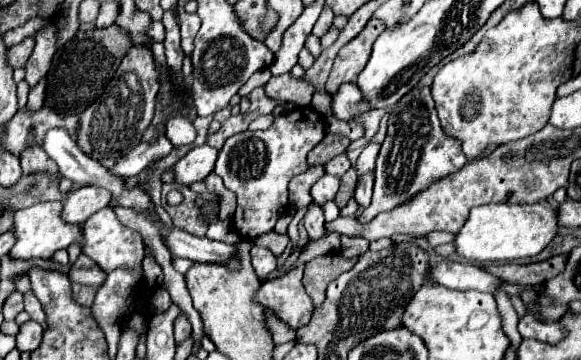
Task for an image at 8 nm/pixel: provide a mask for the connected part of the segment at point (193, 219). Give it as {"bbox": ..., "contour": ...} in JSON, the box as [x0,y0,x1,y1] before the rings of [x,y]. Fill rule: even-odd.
{"bbox":[161,182,207,236],"contour":[[[175,182],[165,183],[162,186],[161,192],[161,206],[169,212],[169,216],[171,216],[171,220],[173,220],[173,226],[179,228],[179,230],[187,230],[189,234],[205,236],[207,228],[205,228],[205,224],[199,220],[201,212],[199,212],[199,208],[197,208],[197,204],[195,204],[195,200],[199,198],[199,194],[195,194],[195,192],[191,192],[191,190],[181,190],[183,196],[185,196],[185,200],[183,200],[179,206],[169,206],[169,204],[165,202],[165,196],[167,196],[167,192],[170,192],[173,188],[180,190],[182,187]]]}

